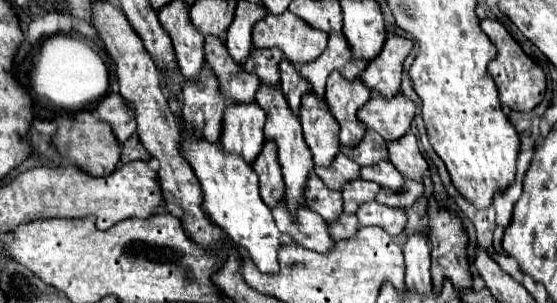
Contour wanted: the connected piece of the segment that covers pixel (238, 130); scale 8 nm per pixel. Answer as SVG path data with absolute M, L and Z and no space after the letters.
M229 105L225 109L225 117L223 117L223 133L221 133L221 141L219 141L221 149L225 153L239 155L245 163L251 165L265 145L265 121L266 113L263 109L259 109L259 105Z

